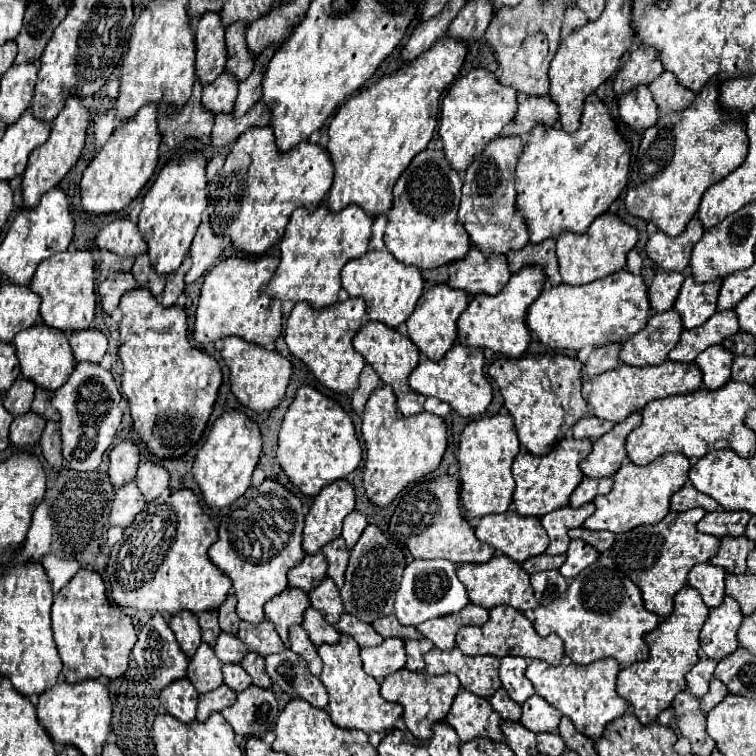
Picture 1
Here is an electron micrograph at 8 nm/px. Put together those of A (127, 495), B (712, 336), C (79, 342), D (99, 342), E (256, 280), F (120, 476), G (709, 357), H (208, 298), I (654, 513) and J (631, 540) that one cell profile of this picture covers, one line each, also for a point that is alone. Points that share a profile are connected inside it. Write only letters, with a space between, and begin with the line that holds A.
A
B
C D
E H
F
G
I
J

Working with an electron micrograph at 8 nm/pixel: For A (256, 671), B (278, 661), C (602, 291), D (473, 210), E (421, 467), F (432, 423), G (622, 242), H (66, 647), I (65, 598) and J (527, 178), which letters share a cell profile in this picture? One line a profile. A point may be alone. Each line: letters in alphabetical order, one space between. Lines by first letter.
A
B
C
D
E F
G
H I
J

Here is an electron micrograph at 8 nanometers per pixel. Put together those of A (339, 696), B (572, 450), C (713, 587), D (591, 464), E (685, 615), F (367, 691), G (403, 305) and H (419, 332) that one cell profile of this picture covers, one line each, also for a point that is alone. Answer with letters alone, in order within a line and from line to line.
A F
B
C
D
E
G
H

